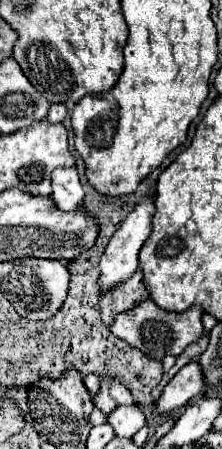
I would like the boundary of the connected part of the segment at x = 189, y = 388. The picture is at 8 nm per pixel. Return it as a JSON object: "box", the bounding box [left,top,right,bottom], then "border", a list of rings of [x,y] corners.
{"box":[153,362,203,416],"border":[[[191,362],[171,378],[159,400],[153,404],[153,412],[165,416],[179,412],[181,408],[187,406],[187,402],[191,402],[201,392],[201,388],[203,388],[201,366],[197,362]]]}

